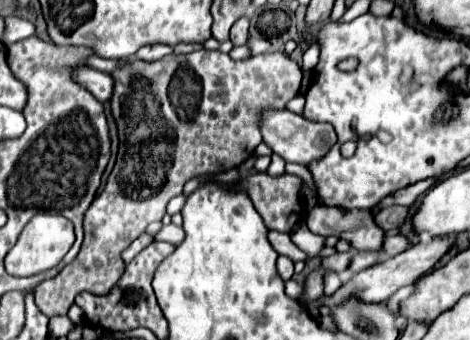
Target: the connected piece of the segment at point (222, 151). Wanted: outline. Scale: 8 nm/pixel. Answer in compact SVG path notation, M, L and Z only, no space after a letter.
M198 50L190 54L172 52L156 62L128 58L126 62L122 60L110 76L114 78L110 110L118 124L120 138L118 158L104 192L96 196L84 214L84 242L78 256L64 266L58 276L40 282L32 292L36 306L42 308L48 318L54 314L66 314L76 294L84 290L92 294L108 294L124 272L122 250L136 240L148 224L162 220L166 204L170 198L182 194L182 188L190 178L220 174L246 162L262 142L262 134L256 126L258 112L262 108L284 108L286 102L298 94L302 82L300 66L282 52L266 52L246 60L232 60L218 50Z

